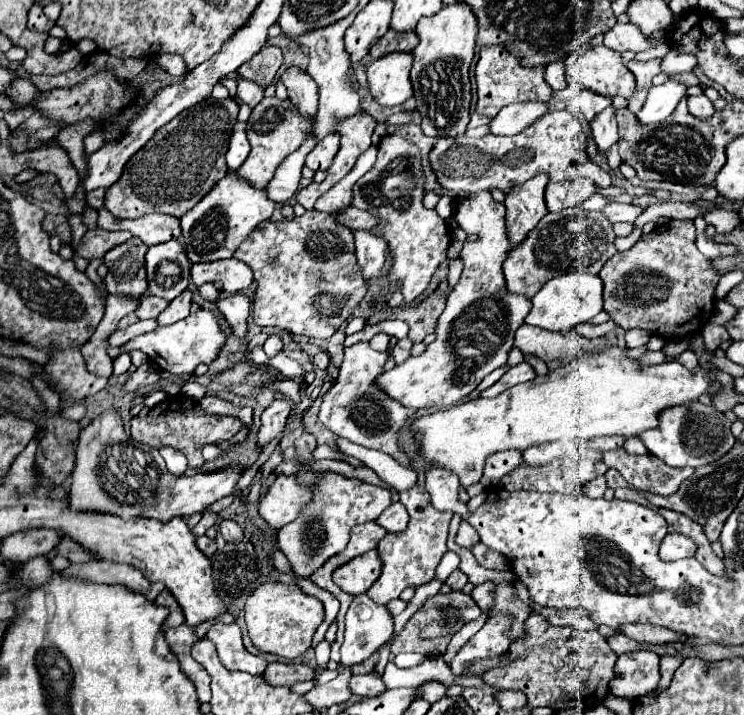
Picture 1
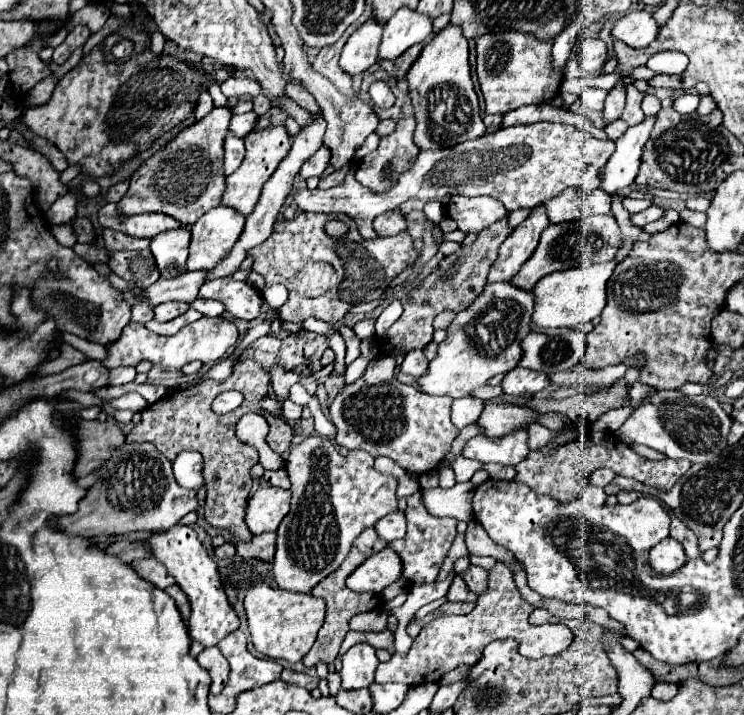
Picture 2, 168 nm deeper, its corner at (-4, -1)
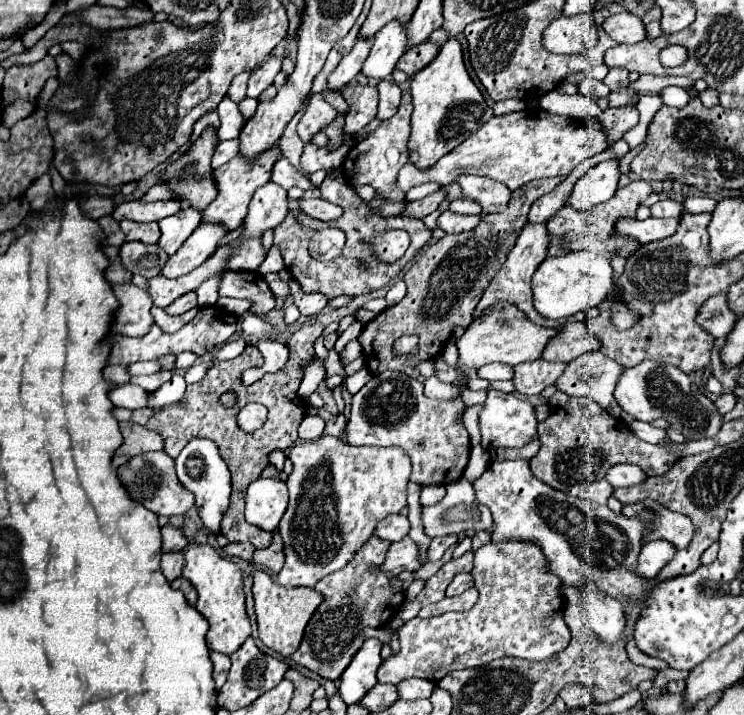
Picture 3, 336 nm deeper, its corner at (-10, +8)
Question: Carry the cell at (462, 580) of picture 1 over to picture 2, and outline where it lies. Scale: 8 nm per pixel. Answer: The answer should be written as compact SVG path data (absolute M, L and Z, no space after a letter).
M456 574L452 584L450 584L450 590L448 590L448 600L452 600L452 602L476 602L478 596L474 592L470 592L464 578Z

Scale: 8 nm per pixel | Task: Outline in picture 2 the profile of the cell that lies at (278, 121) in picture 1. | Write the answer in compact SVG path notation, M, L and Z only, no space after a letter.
M278 124L278 126L268 126L268 130L250 132L244 138L244 142L246 142L246 158L244 158L242 166L234 174L230 174L226 178L226 192L222 196L222 204L224 206L232 206L232 208L236 208L242 214L250 214L254 210L254 206L258 204L260 190L262 190L264 182L272 176L272 172L276 170L278 162L290 150L290 134L288 134L284 124Z

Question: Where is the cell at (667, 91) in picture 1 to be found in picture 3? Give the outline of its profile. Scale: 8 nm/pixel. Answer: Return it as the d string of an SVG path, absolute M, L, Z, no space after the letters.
M614 159L592 167L584 177L576 181L564 205L576 211L588 211L600 203L606 203L618 189L618 177L620 177L618 161Z

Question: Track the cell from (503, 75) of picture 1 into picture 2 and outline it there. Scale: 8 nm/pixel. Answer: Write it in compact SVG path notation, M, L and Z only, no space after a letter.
M518 32L484 34L476 38L476 74L486 100L486 114L506 114L524 104L544 104L556 98L560 78L550 64L552 42L538 42Z

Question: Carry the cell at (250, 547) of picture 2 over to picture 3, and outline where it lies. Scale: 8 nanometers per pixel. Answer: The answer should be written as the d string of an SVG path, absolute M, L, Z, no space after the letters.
M274 531L274 539L272 539L270 547L254 551L254 561L258 565L264 565L270 571L274 571L274 575L284 567L284 549L282 549L282 539L280 539L278 531Z

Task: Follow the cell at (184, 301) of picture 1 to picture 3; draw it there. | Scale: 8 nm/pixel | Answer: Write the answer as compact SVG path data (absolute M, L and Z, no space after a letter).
M154 307L154 309L152 309L152 315L154 315L156 325L158 325L162 331L166 331L166 333L172 333L172 331L182 329L188 321L192 321L192 319L196 317L196 313L198 313L198 309L192 309L192 311L184 313L184 315L170 317L170 315L164 313L164 309L160 309L160 307Z

